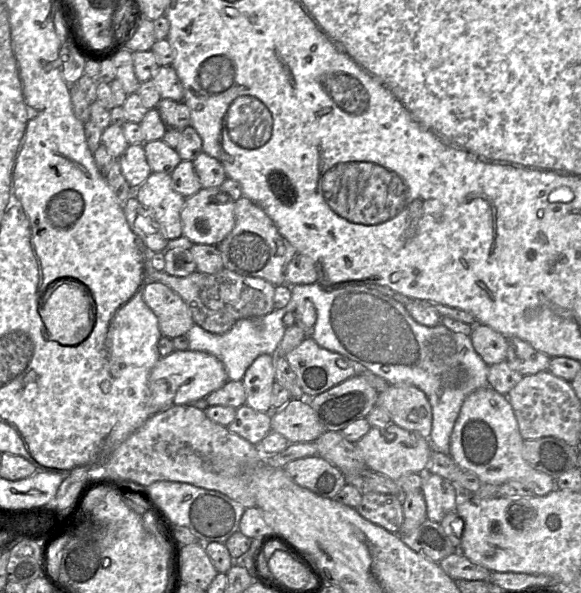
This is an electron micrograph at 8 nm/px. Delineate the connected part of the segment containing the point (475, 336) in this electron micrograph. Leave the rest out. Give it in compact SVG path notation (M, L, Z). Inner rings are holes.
M476 323L470 338L475 351L488 366L506 360L508 342L501 333L487 325Z

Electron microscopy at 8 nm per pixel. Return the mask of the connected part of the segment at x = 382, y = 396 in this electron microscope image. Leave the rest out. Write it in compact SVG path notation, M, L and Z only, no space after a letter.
M406 383L392 384L378 394L376 406L383 408L390 416L391 423L428 439L432 429L432 408L426 394L419 388Z

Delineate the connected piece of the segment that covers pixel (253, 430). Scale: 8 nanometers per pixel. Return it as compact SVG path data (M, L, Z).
M244 404L236 409L234 420L228 430L248 442L258 445L271 430L271 413L257 411Z

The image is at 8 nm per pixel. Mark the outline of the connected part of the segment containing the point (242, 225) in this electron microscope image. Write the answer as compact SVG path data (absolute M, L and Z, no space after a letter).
M244 195L235 201L234 228L216 247L223 258L224 268L243 276L262 278L274 286L285 284L286 266L297 253L296 249L279 233L278 228L263 209Z

